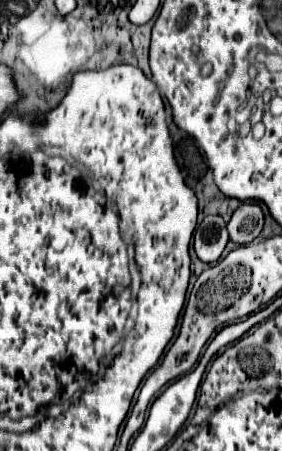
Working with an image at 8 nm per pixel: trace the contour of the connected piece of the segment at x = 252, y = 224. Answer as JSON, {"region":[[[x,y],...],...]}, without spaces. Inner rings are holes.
{"region":[[[242,203],[228,223],[228,233],[234,243],[244,245],[254,241],[260,235],[262,227],[264,227],[264,211],[256,203]]]}

